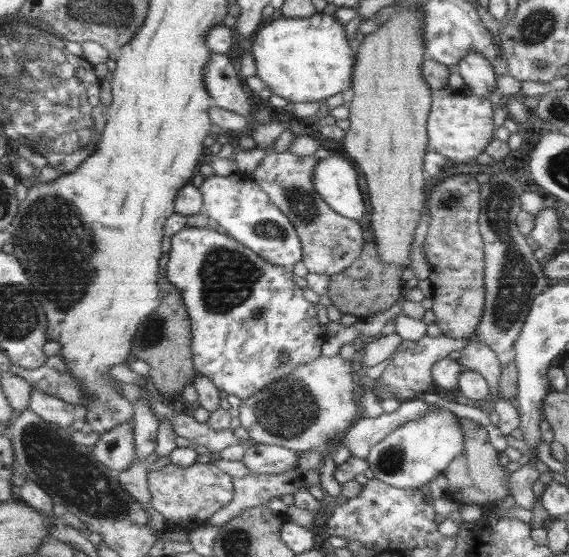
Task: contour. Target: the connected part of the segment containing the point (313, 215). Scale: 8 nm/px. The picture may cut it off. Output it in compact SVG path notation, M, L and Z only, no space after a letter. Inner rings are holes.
M289 147L285 152L268 150L267 156L251 175L270 199L290 218L296 226L303 243L303 263L309 272L325 273L332 276L342 273L361 252L362 229L354 221L344 221L341 213L334 211L329 203L317 192L313 182L315 167L321 162L312 155L296 157Z

